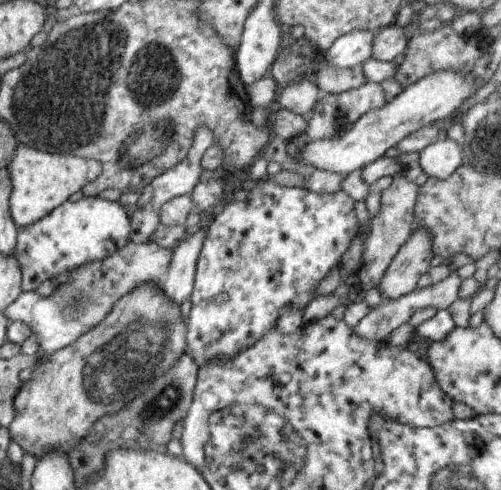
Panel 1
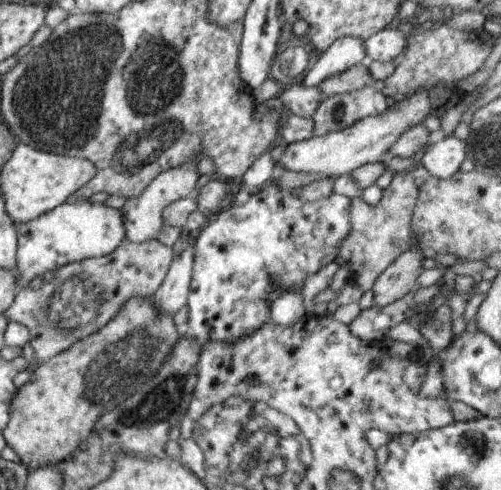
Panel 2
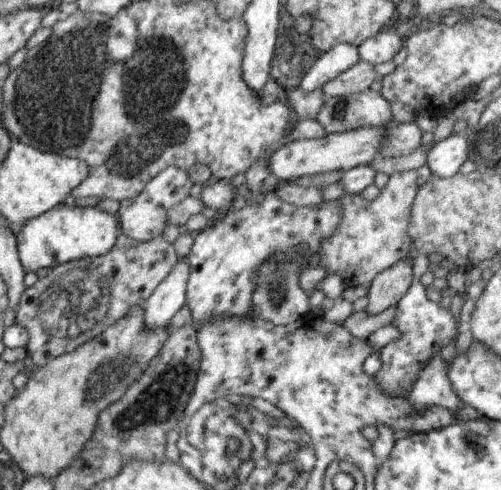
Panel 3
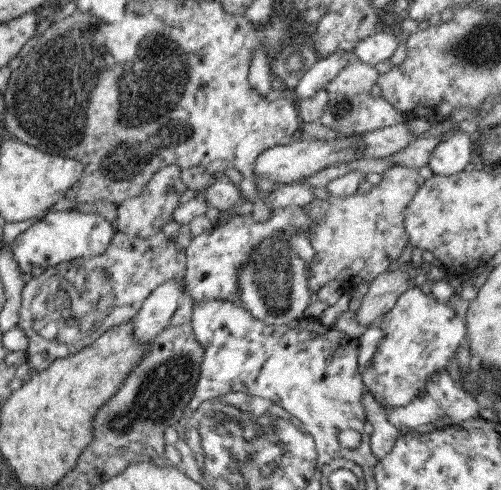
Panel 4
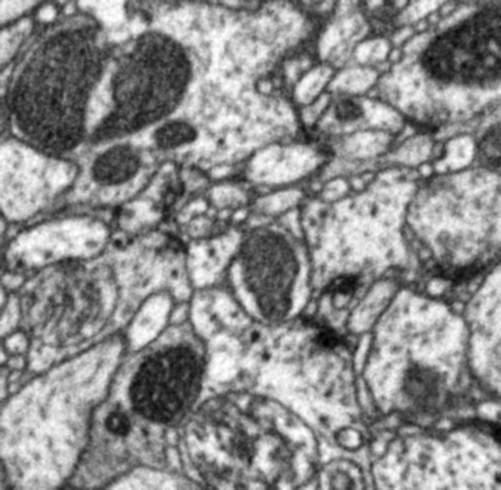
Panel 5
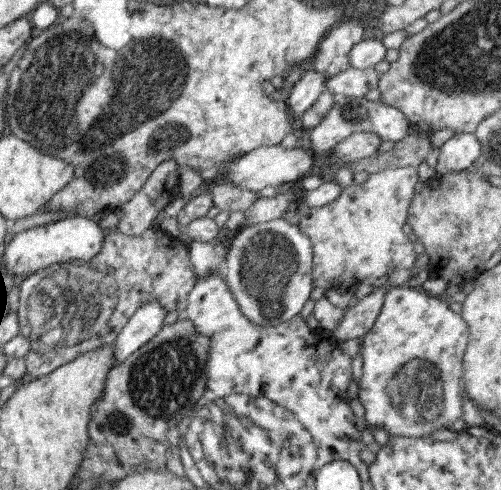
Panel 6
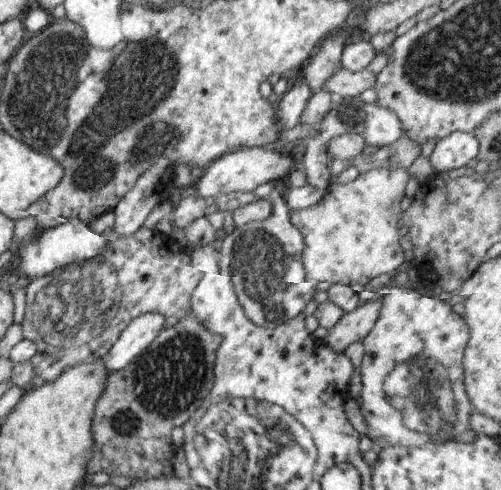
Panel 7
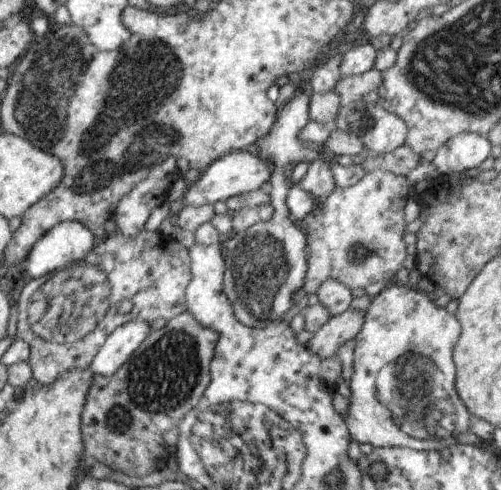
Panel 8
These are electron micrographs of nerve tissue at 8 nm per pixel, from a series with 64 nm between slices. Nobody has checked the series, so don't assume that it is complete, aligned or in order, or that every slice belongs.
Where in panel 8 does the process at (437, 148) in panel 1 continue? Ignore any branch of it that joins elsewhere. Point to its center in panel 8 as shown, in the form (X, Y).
(464, 153)

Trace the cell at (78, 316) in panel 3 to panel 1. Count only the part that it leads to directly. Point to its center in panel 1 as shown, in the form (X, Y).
(58, 321)

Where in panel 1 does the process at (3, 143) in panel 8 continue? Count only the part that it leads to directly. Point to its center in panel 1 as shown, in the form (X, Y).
(42, 182)

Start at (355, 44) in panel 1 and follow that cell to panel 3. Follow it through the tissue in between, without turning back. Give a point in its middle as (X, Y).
(341, 57)

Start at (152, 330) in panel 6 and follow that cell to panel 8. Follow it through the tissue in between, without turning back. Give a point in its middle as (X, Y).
(126, 340)

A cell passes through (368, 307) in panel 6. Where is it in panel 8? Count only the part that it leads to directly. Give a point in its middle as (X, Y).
(339, 329)

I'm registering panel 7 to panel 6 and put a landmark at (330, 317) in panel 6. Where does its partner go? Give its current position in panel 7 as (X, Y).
(336, 318)

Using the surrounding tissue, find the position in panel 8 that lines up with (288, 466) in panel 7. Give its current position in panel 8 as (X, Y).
(282, 465)

